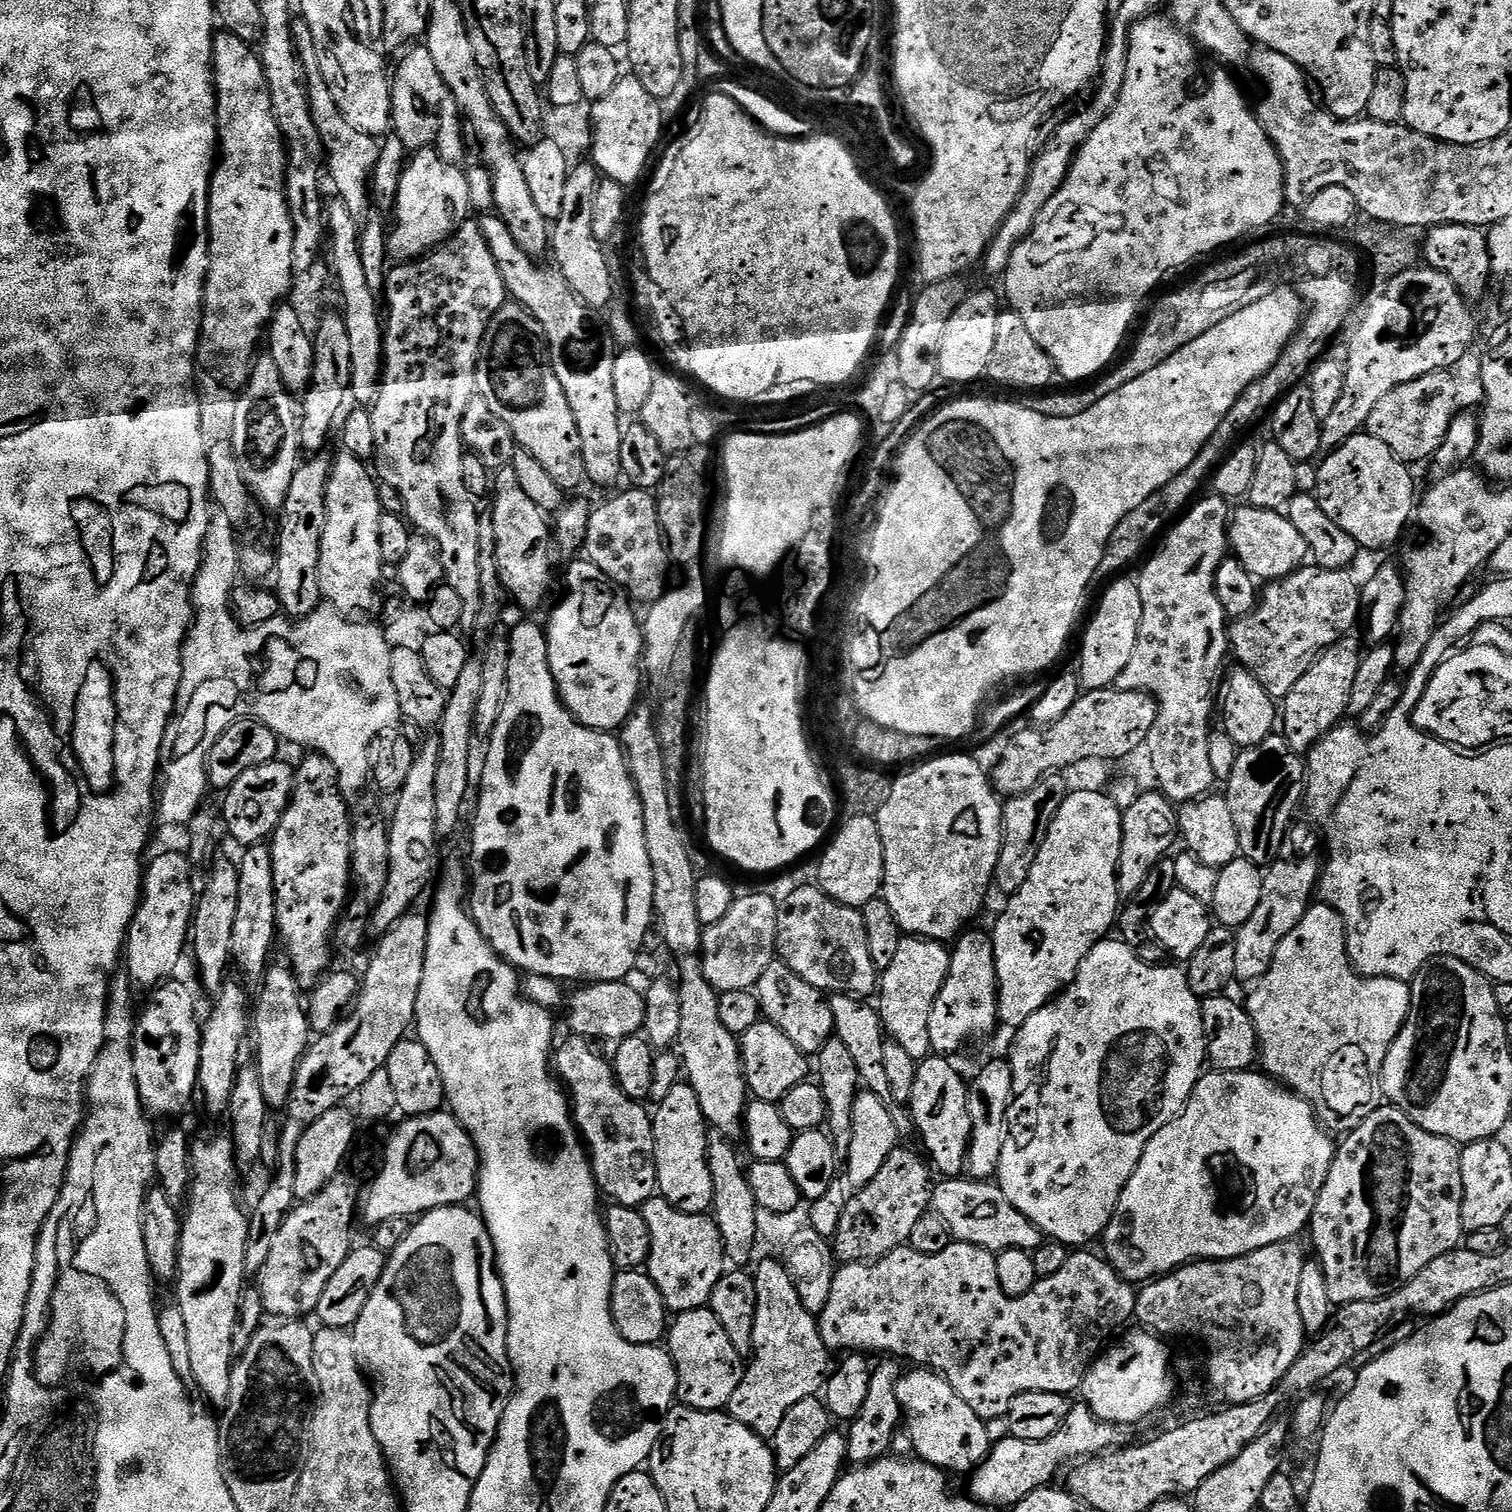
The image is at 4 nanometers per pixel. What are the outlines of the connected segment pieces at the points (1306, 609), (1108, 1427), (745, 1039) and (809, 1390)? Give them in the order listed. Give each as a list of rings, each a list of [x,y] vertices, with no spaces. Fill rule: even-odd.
[[[1299,568],[1281,580],[1271,581],[1256,609],[1231,625],[1230,648],[1240,659],[1239,667],[1254,673],[1273,698],[1288,696],[1294,682],[1302,679],[1317,658],[1349,635],[1355,624],[1357,627],[1362,616],[1362,588],[1352,574],[1343,568]]]
[[[1083,1402],[1073,1403],[1068,1421],[1050,1438],[1045,1440],[1023,1440],[1008,1436],[997,1440],[989,1447],[988,1457],[977,1465],[971,1473],[971,1499],[979,1504],[988,1505],[989,1509],[1011,1509],[1013,1504],[1022,1502],[1026,1494],[1039,1488],[1049,1487],[1060,1472],[1063,1464],[1083,1461],[1085,1458],[1099,1456],[1109,1450],[1115,1450],[1129,1443],[1129,1429],[1122,1424],[1108,1424],[1100,1420],[1088,1405]]]
[[[761,1019],[760,1023],[750,1026],[746,1034],[739,1036],[740,1065],[744,1067],[744,1080],[748,1091],[755,1099],[779,1102],[794,1086],[805,1083],[810,1076],[810,1060],[778,1026]]]
[[[779,1259],[762,1261],[754,1268],[754,1275],[758,1310],[754,1314],[752,1354],[726,1411],[742,1426],[750,1426],[754,1434],[771,1438],[790,1406],[813,1399],[823,1389],[830,1372],[830,1350],[820,1337],[817,1317],[802,1306],[802,1298],[798,1298],[798,1290],[794,1290],[794,1282]]]

